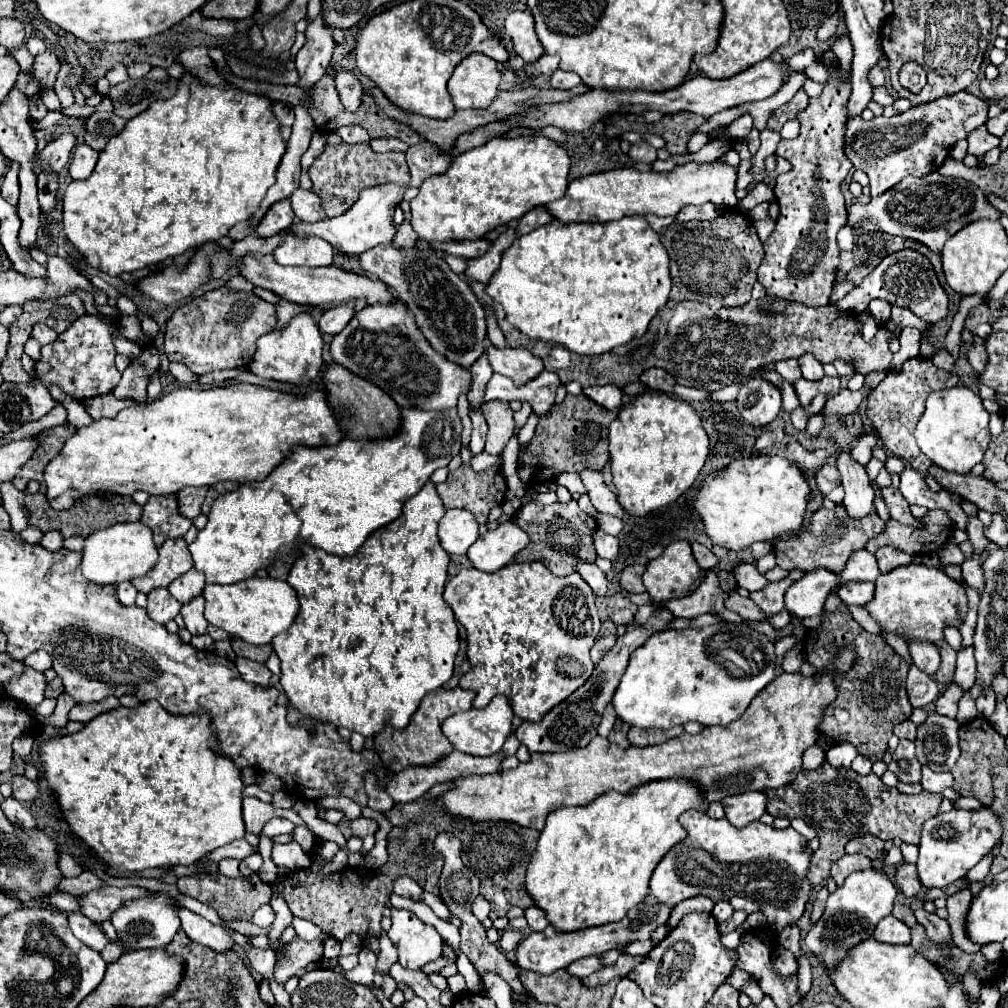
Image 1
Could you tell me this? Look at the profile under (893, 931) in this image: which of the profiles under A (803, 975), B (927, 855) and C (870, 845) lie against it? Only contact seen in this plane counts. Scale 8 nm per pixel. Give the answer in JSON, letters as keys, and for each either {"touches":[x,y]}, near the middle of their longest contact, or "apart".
{"A":"apart","B":"apart","C":"apart"}

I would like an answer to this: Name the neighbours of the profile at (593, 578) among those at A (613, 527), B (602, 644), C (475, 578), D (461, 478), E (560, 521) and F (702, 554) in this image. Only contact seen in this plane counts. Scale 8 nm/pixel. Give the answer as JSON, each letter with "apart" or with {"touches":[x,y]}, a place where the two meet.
{"A":"apart","B":"apart","C":{"touches":[587,583]},"D":"apart","E":{"touches":[583,562]},"F":"apart"}

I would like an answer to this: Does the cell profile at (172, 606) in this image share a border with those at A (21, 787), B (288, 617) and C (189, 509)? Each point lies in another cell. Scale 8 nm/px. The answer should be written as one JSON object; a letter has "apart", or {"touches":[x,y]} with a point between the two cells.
{"A":"apart","B":"apart","C":"apart"}

